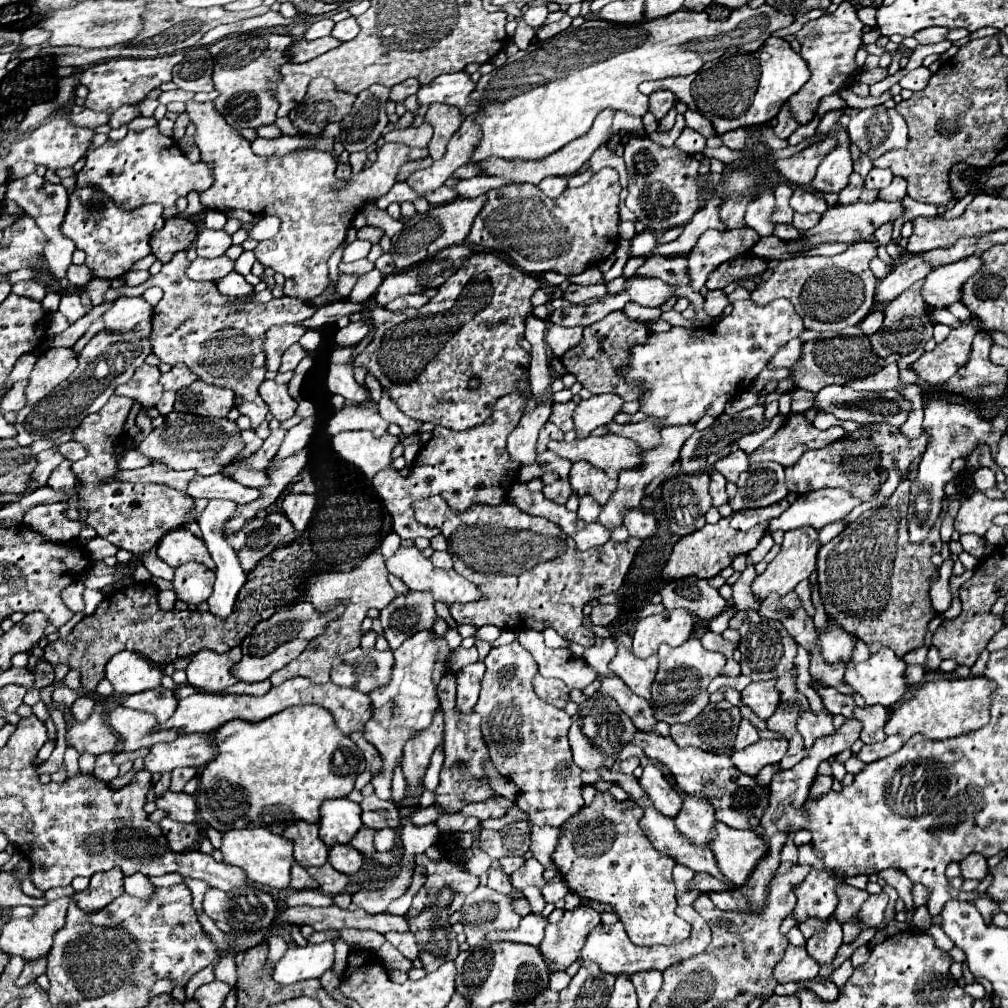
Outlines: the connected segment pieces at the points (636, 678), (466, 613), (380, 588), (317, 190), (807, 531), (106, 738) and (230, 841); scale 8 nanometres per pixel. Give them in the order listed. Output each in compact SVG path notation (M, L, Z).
M618 647L618 655L610 661L608 667L632 689L634 695L644 697L650 703L650 685L654 683L656 677L658 655L652 655L648 659L638 659L632 655L632 651Z
M434 495L412 504L415 519L428 527L437 527L448 539L448 551L462 561L454 561L454 571L474 581L484 593L482 601L454 603L450 613L456 625L496 625L500 629L534 629L554 627L564 639L580 643L584 649L594 645L594 631L584 625L582 607L606 593L614 593L630 569L630 563L642 545L630 537L624 543L608 541L606 545L578 551L574 541L548 519L532 517L514 509L510 503L498 507L476 505L466 513L454 513Z
M378 551L364 557L362 563L358 567L354 567L350 573L336 573L336 571L314 573L314 575L310 575L306 579L306 583L302 587L306 587L308 593L300 601L312 601L320 613L326 613L330 609L334 609L334 605L338 601L348 601L348 607L346 607L346 611L344 611L344 615L340 619L336 619L336 621L332 621L328 625L328 629L326 629L326 633L322 637L316 637L316 639L310 641L310 645L302 651L302 655L298 659L294 659L292 663L288 663L284 669L276 671L270 677L272 685L282 685L284 681L288 681L292 677L306 677L312 683L328 683L330 681L330 665L332 665L330 661L336 655L346 653L346 651L360 645L362 621L366 617L366 611L372 609L372 607L384 609L396 597L396 591L388 583L386 563L384 563L384 559L382 559L382 555Z
M194 99L186 101L186 113L190 121L196 125L196 135L194 141L202 153L202 161L214 163L214 185L200 195L200 201L206 209L218 209L218 211L230 211L230 209L246 209L254 215L278 215L282 219L280 233L270 239L270 241L260 241L258 247L254 249L256 259L272 267L276 273L282 273L286 283L284 283L284 295L286 297L296 297L304 301L312 301L314 297L322 295L330 287L330 273L328 273L328 259L336 251L336 247L346 239L346 231L354 219L354 215L360 211L360 207L368 201L376 201L378 197L386 195L392 185L396 183L398 169L408 163L408 153L410 147L400 145L400 143L386 143L378 151L378 161L360 173L352 173L350 183L342 189L334 189L332 183L336 181L334 171L336 171L336 161L332 159L330 153L324 151L294 151L284 157L258 157L250 149L250 141L246 141L238 129L230 127L224 117L214 109L214 101L204 101L198 103Z
M802 527L802 529L790 529L784 535L784 543L782 543L782 551L778 553L778 557L768 565L768 571L758 575L752 583L752 593L758 595L760 599L768 597L770 593L778 593L778 595L786 595L790 593L800 581L808 579L814 571L814 561L818 555L820 543L818 543L818 531L810 529L810 527Z
M98 701L86 721L80 723L72 717L72 725L66 731L68 747L74 747L80 755L82 753L98 755L114 751L118 745L118 735L112 733L112 729L106 725L104 713L106 713L106 703Z
M232 829L224 833L220 851L224 855L224 863L240 867L252 883L274 889L286 889L290 885L290 867L294 865L294 857L290 839L282 835L274 835L266 829Z

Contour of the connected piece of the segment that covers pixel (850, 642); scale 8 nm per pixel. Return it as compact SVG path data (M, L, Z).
M828 619L828 627L824 631L818 631L818 647L822 649L822 657L828 665L850 663L856 641L858 637L842 629L834 619Z

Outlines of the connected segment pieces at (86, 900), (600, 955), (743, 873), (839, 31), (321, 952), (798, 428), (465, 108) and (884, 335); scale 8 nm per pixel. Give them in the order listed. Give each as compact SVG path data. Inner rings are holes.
M112 869L106 873L96 873L90 879L90 887L82 893L72 895L70 899L86 913L94 913L104 909L108 903L112 903L116 897L120 897L124 893L124 885L122 885L122 871L120 869Z
M678 905L676 907L676 913L686 919L690 925L692 925L692 933L686 941L678 943L678 945L656 945L656 947L638 947L630 941L624 925L618 921L614 925L598 925L590 931L588 939L586 939L586 945L582 949L582 959L580 961L596 961L600 965L602 971L606 973L614 973L614 975L620 975L620 973L638 973L638 971L648 971L648 969L660 969L664 971L666 967L670 967L672 963L676 961L682 961L682 959L688 959L688 957L694 957L698 953L702 953L712 939L711 929L706 925L706 921L702 921L702 917L694 911L692 905Z
M716 823L716 837L712 841L712 851L716 855L718 867L734 885L746 885L754 865L766 857L764 841L752 829L732 829L724 823Z
M842 1L834 13L828 13L820 19L808 21L796 33L796 39L802 45L800 55L808 63L810 73L812 73L810 79L802 85L802 89L798 93L794 93L786 103L792 111L792 117L800 125L806 125L814 119L822 97L838 93L844 87L844 83L848 81L848 77L856 73L856 59L854 57L862 45L862 35L864 35L862 29L864 29L864 23L858 19L857 10L848 1Z
M324 941L320 945L290 945L284 957L276 963L274 981L280 985L298 983L304 979L322 977L334 963L334 943Z
M802 413L798 417L790 417L786 425L782 425L766 443L762 443L752 455L748 455L750 463L756 461L776 461L784 467L794 465L804 451L822 449L842 437L846 437L846 429L830 427L826 431L818 431Z
M466 71L440 75L418 91L418 103L420 105L430 105L430 103L454 105L466 117L476 113L482 103L480 100L470 99L470 93L474 89L476 89L476 83L470 79Z
M918 281L914 287L906 289L896 303L890 303L890 309L886 305L886 313L884 313L884 325L878 333L874 333L870 337L872 343L872 351L876 357L888 357L888 355L908 355L912 351L916 351L918 347L924 347L926 341L932 339L932 327L934 327L934 319L930 317L930 313L926 311L926 303L920 297L920 287L922 283Z

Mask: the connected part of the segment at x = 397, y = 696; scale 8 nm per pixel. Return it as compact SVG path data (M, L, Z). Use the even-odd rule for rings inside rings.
M428 631L414 633L414 637L408 637L396 651L394 651L394 671L390 685L380 687L370 693L372 699L372 717L366 723L364 739L372 743L382 759L384 759L384 771L372 779L374 793L378 799L390 799L390 783L392 783L392 769L396 761L402 759L402 747L404 743L418 731L426 729L434 717L434 709L440 705L436 695L436 685L432 683L432 671L436 659L446 661L450 655L450 647L442 637L434 637Z

